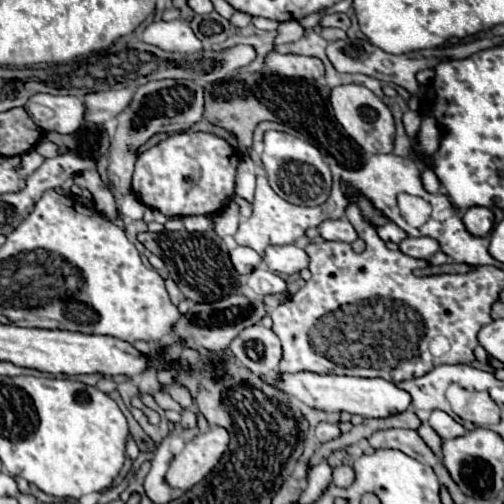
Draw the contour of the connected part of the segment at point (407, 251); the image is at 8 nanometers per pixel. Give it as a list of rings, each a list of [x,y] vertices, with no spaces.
[[[406,237],[400,243],[400,251],[404,255],[414,257],[414,259],[424,259],[424,261],[428,261],[438,249],[440,249],[438,241],[430,237]]]

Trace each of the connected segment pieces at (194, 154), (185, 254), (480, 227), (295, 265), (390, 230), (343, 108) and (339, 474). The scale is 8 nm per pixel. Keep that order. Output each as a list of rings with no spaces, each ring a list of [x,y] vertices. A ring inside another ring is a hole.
[[[182,131],[138,155],[132,189],[144,205],[158,209],[166,217],[216,215],[234,197],[238,163],[240,155],[226,139],[202,131]]]
[[[208,229],[204,233],[188,233],[188,231],[150,233],[148,231],[148,233],[140,233],[138,241],[150,253],[164,259],[164,263],[170,271],[170,277],[176,281],[182,295],[186,299],[190,299],[192,303],[214,301],[214,299],[222,299],[222,297],[234,293],[236,283],[238,283],[238,273],[234,271],[234,267],[230,263],[226,243],[216,235],[214,229]]]
[[[472,207],[462,215],[462,223],[466,225],[466,231],[474,237],[486,237],[492,231],[494,215],[486,207]]]
[[[282,245],[282,247],[268,247],[264,251],[264,263],[274,273],[294,275],[300,269],[308,267],[308,255],[298,249],[296,245]]]
[[[386,223],[386,225],[378,227],[378,235],[382,241],[392,241],[392,243],[400,243],[406,237],[406,233],[394,223]]]
[[[340,85],[330,93],[330,103],[334,107],[334,117],[346,129],[346,133],[370,155],[374,153],[392,153],[394,149],[394,117],[390,109],[366,87],[362,85]]]
[[[338,465],[334,467],[334,485],[338,487],[350,487],[356,479],[356,473],[354,473],[354,467],[352,465]]]

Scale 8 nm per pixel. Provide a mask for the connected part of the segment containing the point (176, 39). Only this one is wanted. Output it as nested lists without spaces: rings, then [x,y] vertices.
[[[182,19],[170,23],[166,21],[150,23],[144,31],[144,41],[164,51],[178,51],[178,53],[198,53],[202,49],[200,39]]]

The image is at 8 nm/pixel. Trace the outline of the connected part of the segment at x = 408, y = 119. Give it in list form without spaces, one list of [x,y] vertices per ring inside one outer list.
[[[406,113],[406,115],[404,115],[404,127],[406,127],[406,133],[410,135],[410,139],[414,141],[414,135],[416,135],[416,131],[418,131],[418,127],[420,127],[420,115],[416,115],[416,113]]]

